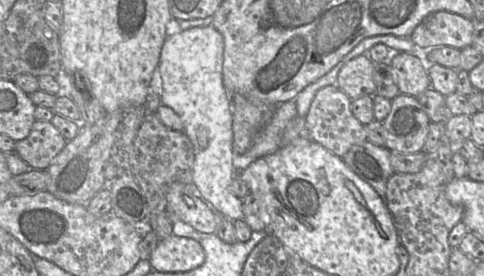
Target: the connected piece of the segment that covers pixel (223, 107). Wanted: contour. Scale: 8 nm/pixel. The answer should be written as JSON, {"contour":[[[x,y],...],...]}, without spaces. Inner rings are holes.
{"contour":[[[197,26],[185,29],[179,33],[167,36],[162,45],[158,69],[162,78],[161,104],[171,108],[181,119],[183,132],[190,139],[195,154],[193,180],[202,195],[209,201],[209,206],[223,218],[232,221],[243,220],[243,200],[237,197],[231,187],[235,177],[234,151],[232,148],[232,113],[231,96],[222,83],[224,42],[222,35],[212,26]],[[198,127],[207,129],[209,144],[201,147],[196,137]]]}

